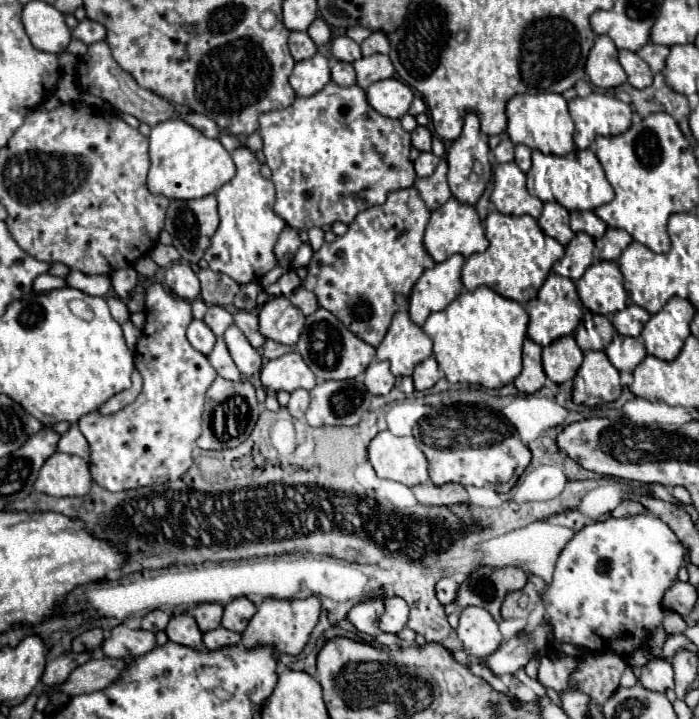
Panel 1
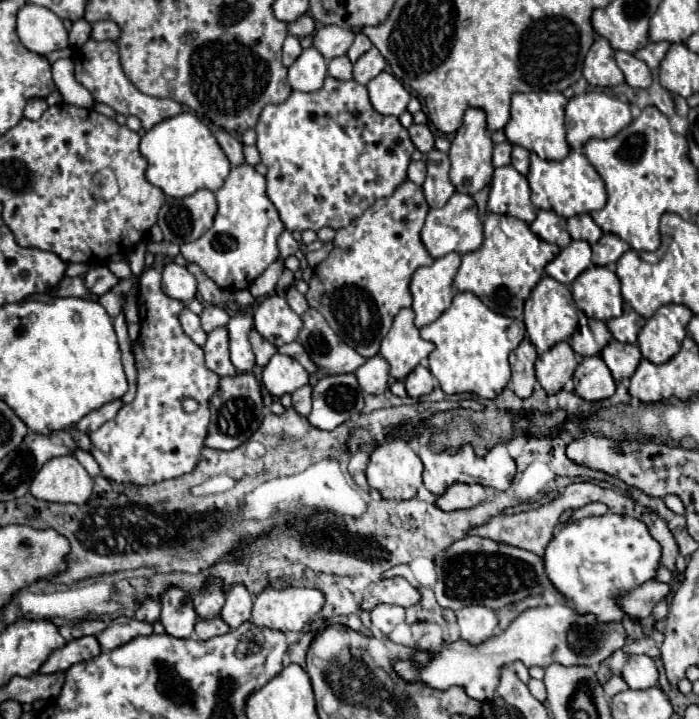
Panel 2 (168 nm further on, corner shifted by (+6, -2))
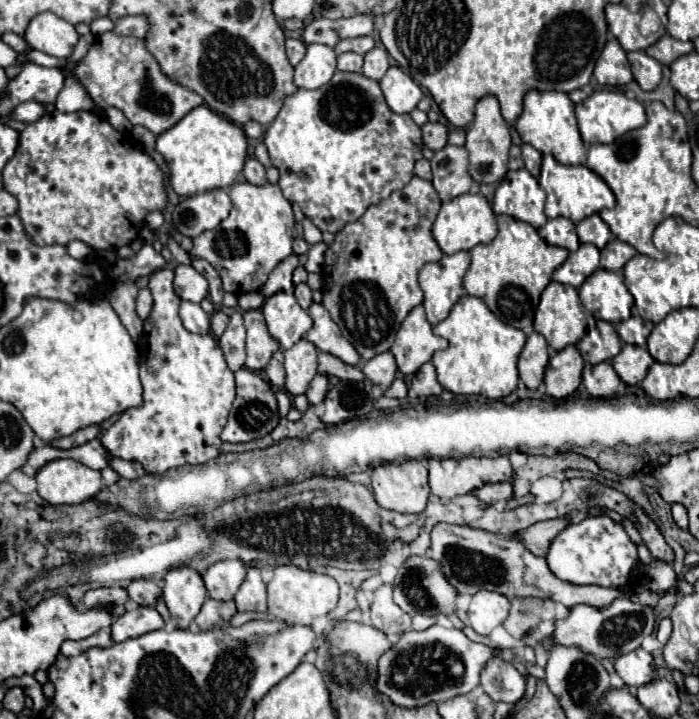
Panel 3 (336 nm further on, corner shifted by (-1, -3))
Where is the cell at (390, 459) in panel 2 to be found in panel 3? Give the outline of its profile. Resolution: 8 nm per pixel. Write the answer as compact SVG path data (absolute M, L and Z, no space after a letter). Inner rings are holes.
M420 460L380 464L372 470L372 488L382 508L418 514L428 502L428 468Z

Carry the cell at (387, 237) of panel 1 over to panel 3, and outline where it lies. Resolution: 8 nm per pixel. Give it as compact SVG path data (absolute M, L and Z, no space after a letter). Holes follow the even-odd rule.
M414 176L402 190L370 206L354 224L346 224L326 250L322 306L362 360L388 352L400 322L414 306L422 304L418 272L424 264L442 258L442 250L430 232L438 210L440 198L432 182Z

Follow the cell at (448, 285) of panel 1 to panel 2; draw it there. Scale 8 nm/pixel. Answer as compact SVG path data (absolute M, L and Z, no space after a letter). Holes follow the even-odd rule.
M459 253L439 257L429 267L419 267L411 279L415 325L433 323L453 299L453 277L461 265Z

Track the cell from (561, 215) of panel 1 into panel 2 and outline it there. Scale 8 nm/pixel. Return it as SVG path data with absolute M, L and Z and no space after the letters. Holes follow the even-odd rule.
M537 211L537 219L529 227L539 239L547 243L555 243L561 249L567 247L567 243L571 241L567 233L565 217L559 217L555 211Z

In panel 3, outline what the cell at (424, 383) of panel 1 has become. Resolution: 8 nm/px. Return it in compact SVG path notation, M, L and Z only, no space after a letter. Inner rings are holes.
M426 362L412 378L410 382L410 394L412 396L436 396L442 392L442 386L436 380L436 370L432 362Z

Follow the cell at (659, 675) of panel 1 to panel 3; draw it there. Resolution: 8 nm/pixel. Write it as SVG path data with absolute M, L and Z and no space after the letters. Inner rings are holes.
M642 648L620 656L614 662L614 668L628 686L644 686L654 680L654 658Z

